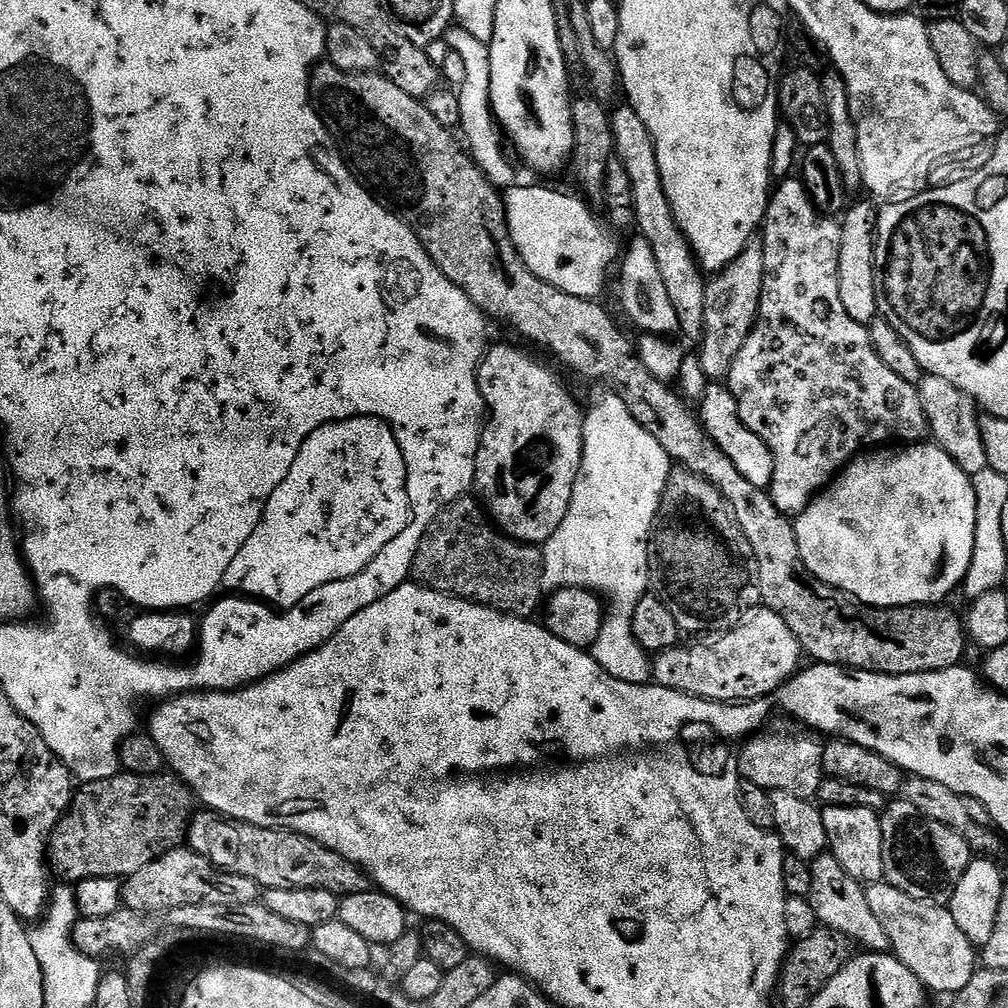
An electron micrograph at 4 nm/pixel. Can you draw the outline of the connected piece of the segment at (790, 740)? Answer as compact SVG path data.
M796 722L784 723L788 724L773 723L765 727L741 747L741 777L749 784L767 788L769 792L786 790L790 794L798 794L798 798L812 800L826 778L823 768L824 744L815 731Z

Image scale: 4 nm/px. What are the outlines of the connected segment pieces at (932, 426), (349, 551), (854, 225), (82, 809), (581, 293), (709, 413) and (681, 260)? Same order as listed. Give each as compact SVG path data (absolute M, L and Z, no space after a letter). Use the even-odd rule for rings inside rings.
M925 375L918 385L918 391L922 410L928 419L931 439L939 444L941 450L950 454L950 458L954 458L954 462L967 476L977 476L989 468L986 446L982 446L981 413L976 401L969 398L954 382L946 382L946 378L937 376Z
M352 420L352 424L337 424L336 428L324 428L324 432L316 432L312 440L308 440L308 448L300 452L300 460L296 460L296 468L292 468L292 476L284 480L284 488L276 492L276 496L270 496L272 504L268 505L268 516L264 516L264 524L260 524L260 532L248 540L248 548L240 552L240 560L232 564L232 569L228 573L228 584L235 585L238 590L246 590L249 596L272 596L272 600L280 600L280 604L292 604L292 600L300 600L304 592L312 592L312 588L326 586L330 582L338 582L342 578L357 576L360 571L367 566L368 556L380 548L380 544L389 544L398 538L404 530L404 468L406 462L402 458L402 450L394 438L392 432L384 432L380 424L372 424L372 420Z
M854 204L843 213L842 219L839 221L838 295L842 298L842 307L845 308L846 314L850 314L850 318L854 318L854 322L867 326L873 324L880 316L876 297L876 218L878 208L877 205L872 204Z
M121 770L110 778L81 783L72 797L72 807L61 816L48 840L46 863L51 875L57 881L75 886L86 878L127 878L142 870L142 866L159 862L162 854L187 841L188 827L194 815L192 804L192 789L168 770L158 774L130 774Z
M512 188L509 192L505 191L503 197L510 238L522 263L538 278L542 278L542 282L566 294L587 300L597 299L601 295L599 292L608 284L608 271L611 268L613 271L617 263L618 248L616 252L615 238L608 233L607 226L587 208L589 205L583 199L575 200L552 188Z
M712 382L707 386L709 388L705 390L704 397L700 400L700 412L698 408L698 419L700 425L704 427L704 433L716 443L722 454L726 454L726 458L730 458L730 462L734 462L738 474L742 474L742 478L746 478L750 486L771 489L774 458L766 442L762 442L762 438L758 438L758 434L754 434L754 430L750 430L742 422L731 388L720 382Z
M631 106L623 107L611 113L612 138L616 143L615 159L622 162L626 175L630 178L631 211L636 212L636 224L640 227L637 228L639 235L644 236L646 242L650 242L650 250L654 250L658 271L666 281L670 302L674 302L674 314L678 314L679 331L685 332L693 342L696 342L704 334L706 276L700 265L696 263L696 257L692 255L684 237L680 235L680 227L670 210L670 202L662 186L662 178L658 170L658 154L650 130L646 130L646 122L638 118L638 114Z

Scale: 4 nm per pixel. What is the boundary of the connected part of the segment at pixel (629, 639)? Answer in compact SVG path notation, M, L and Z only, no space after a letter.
M615 394L604 396L592 409L587 409L584 418L584 453L578 478L572 487L570 506L562 526L554 530L547 544L543 545L544 573L542 590L545 594L556 592L560 588L589 588L606 601L604 625L598 638L590 649L593 658L606 670L622 682L647 684L652 680L653 657L634 638L634 610L638 602L650 588L648 571L648 542L652 534L652 524L656 521L656 511L673 470L674 462L658 446L654 434L650 434L630 414L626 402Z

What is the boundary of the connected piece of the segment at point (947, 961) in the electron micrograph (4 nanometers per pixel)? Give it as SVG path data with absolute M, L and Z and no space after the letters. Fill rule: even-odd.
M887 882L867 885L866 902L870 902L874 918L882 922L891 951L924 983L925 989L955 994L976 975L977 949L958 930L958 922L954 922L947 907L910 898L910 894L902 894L902 890Z

